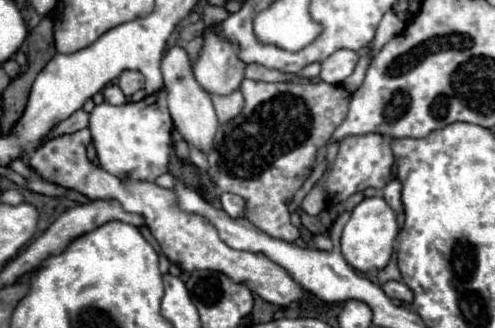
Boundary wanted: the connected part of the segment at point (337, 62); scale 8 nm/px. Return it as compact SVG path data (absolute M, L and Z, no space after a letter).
M337 50L329 58L321 62L321 74L319 78L327 84L341 84L351 72L355 70L355 64L359 60L359 54L353 50Z

